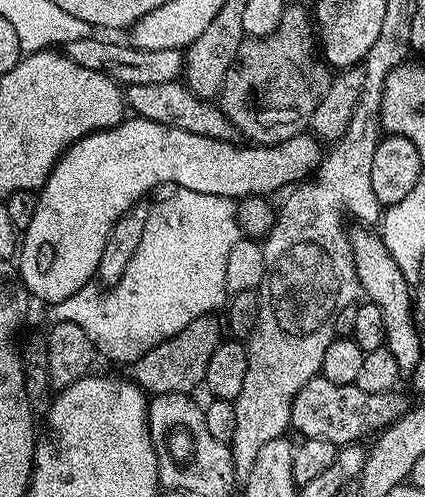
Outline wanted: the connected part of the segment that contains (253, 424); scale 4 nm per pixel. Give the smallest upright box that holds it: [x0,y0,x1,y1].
[231,299,335,479]

